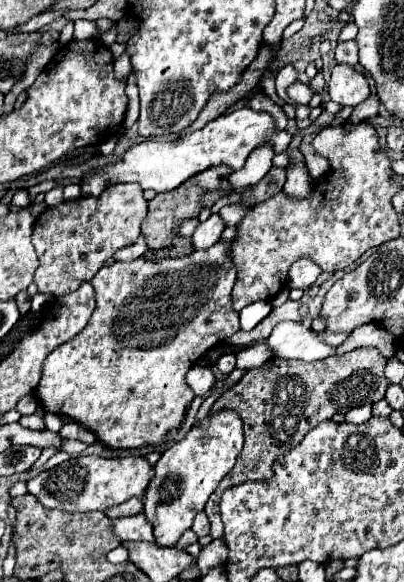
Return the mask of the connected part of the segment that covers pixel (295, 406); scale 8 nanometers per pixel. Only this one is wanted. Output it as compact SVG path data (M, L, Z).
M358 347L338 357L328 357L322 361L288 361L272 357L262 367L248 371L230 391L226 391L214 409L232 409L244 421L244 449L236 459L232 471L220 481L216 491L206 503L206 513L212 525L212 539L220 539L224 525L220 519L220 497L222 493L244 481L264 481L272 475L272 463L296 447L302 437L316 427L320 421L330 419L334 413L348 413L354 407L376 403L384 397L388 389L388 379L384 375L388 359L380 355L376 347Z

